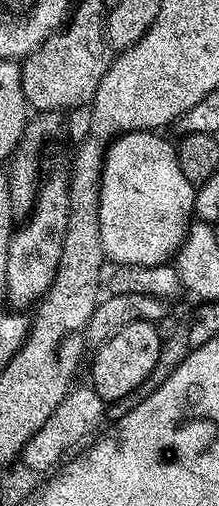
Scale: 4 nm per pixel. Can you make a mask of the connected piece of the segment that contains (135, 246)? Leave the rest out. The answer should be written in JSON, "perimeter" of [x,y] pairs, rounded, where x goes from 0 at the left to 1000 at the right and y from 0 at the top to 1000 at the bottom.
{"perimeter":[[[566,261],[502,283],[475,296],[452,358],[447,458],[470,502],[502,518],[598,526],[758,522],[868,449],[895,368],[826,338],[804,289],[731,265]]]}

